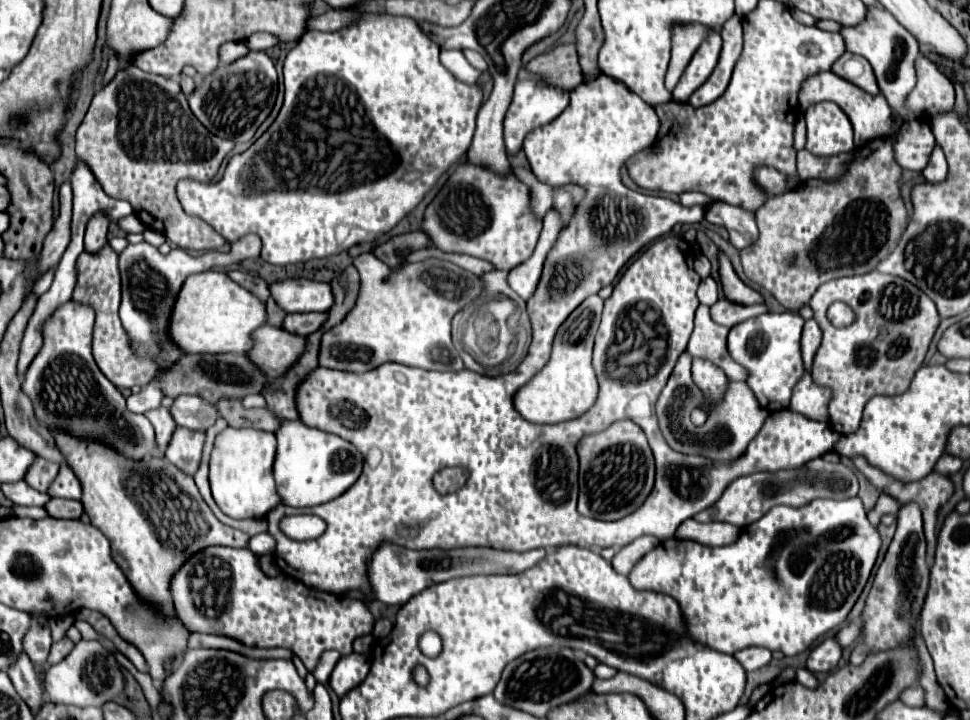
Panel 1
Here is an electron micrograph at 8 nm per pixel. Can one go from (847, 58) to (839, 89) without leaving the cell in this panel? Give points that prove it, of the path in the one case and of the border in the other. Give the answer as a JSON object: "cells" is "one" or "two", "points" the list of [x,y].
{"cells":"two","points":[[831,71],[869,94],[877,95],[880,93]]}

